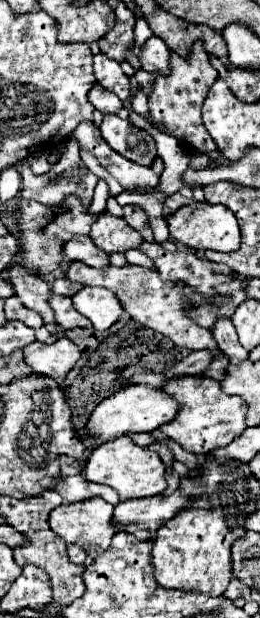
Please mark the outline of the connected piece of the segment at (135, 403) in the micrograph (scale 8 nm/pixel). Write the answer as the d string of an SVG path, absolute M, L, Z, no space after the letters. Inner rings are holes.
M128 385L114 395L102 399L96 409L92 411L88 423L86 423L86 433L90 439L96 439L98 443L106 443L110 439L128 435L128 433L150 433L162 423L168 423L174 419L178 411L178 403L170 399L170 395L162 393L158 387L146 387L146 385Z

